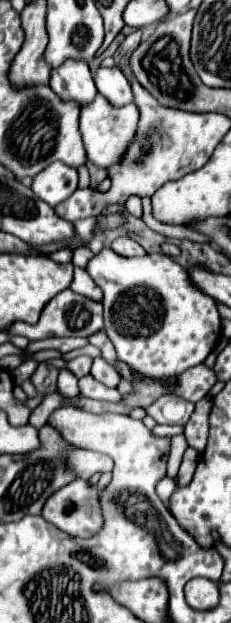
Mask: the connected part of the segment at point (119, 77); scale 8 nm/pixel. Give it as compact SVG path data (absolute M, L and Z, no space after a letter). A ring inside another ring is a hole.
M100 67L94 73L94 81L98 91L112 103L112 105L128 105L134 101L132 97L132 87L128 83L128 79L124 77L124 73L118 67L106 69Z

